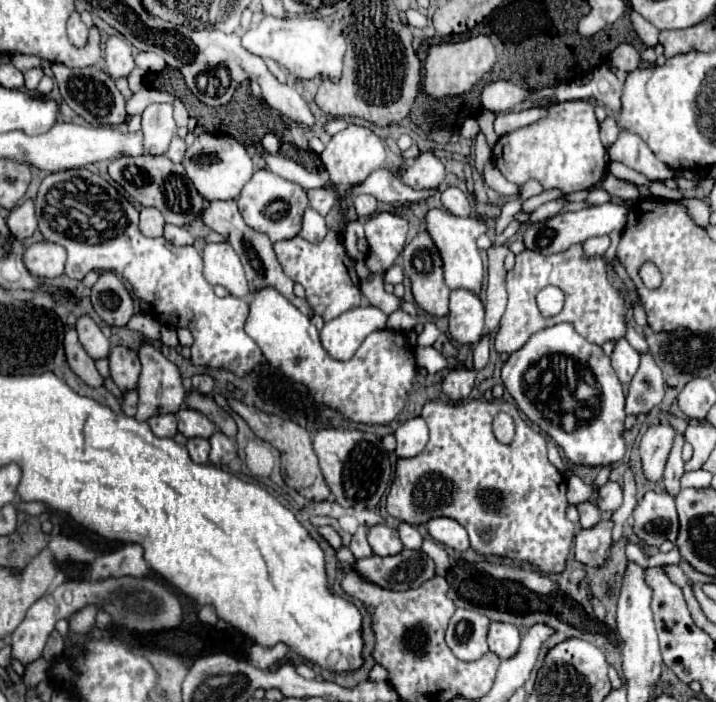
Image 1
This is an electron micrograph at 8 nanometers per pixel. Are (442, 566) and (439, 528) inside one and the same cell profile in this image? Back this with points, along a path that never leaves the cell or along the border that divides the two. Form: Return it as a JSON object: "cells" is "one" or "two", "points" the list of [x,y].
{"cells":"two","points":[[425,532],[429,533],[429,535],[436,542],[439,542],[441,545],[444,545],[450,551]]}

